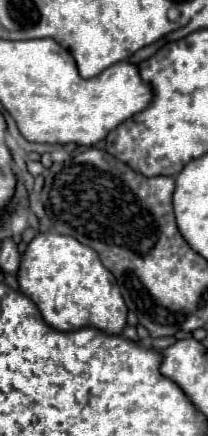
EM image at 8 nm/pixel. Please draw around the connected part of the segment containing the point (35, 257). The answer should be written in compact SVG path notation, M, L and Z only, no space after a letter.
M56 232L36 234L22 254L16 278L20 290L40 308L46 324L56 330L70 332L92 326L106 334L120 334L126 326L128 308L112 272L102 266L90 246L80 244L72 236Z

